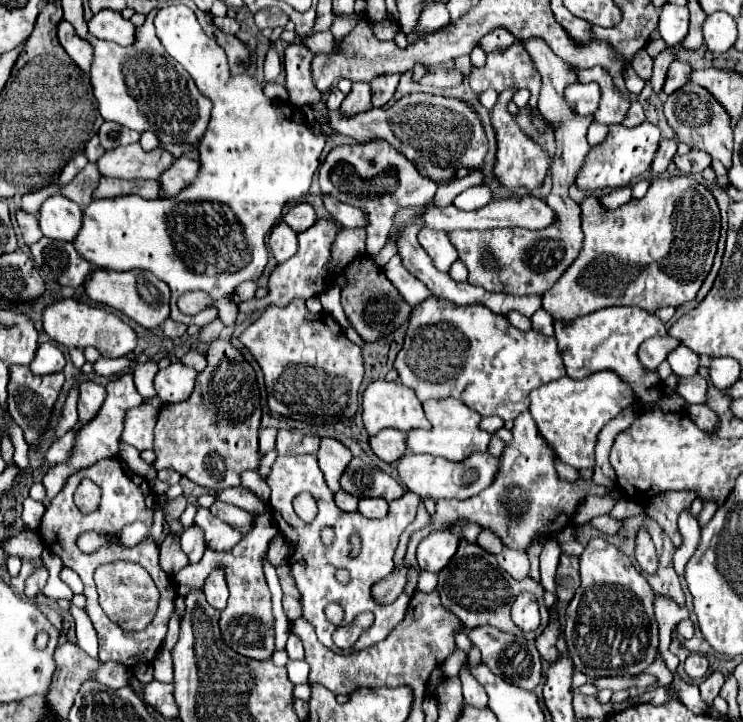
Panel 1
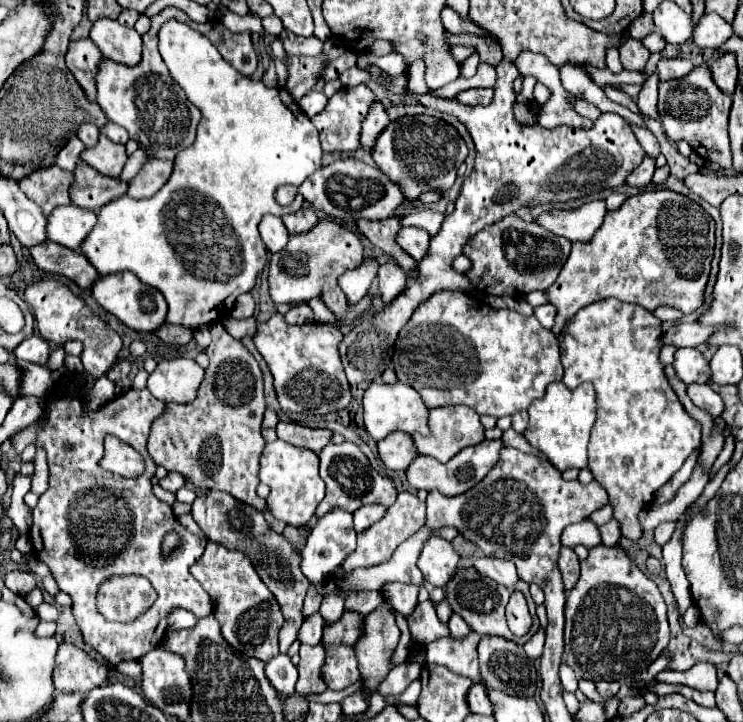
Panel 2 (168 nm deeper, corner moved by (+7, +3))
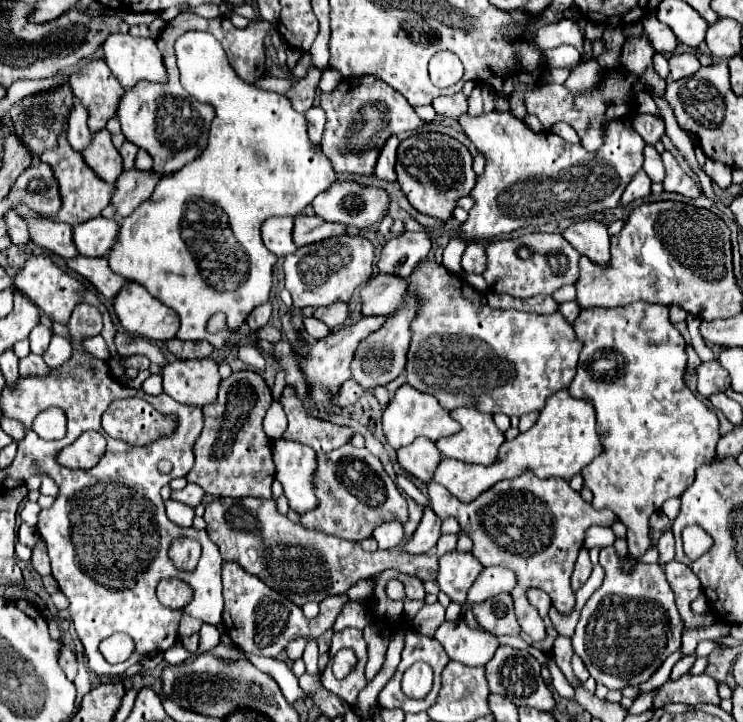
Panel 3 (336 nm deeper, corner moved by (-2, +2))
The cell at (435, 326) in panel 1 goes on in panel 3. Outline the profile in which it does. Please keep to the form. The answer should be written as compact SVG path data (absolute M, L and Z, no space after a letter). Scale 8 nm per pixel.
M436 261L420 263L408 279L408 293L418 297L418 313L410 325L412 343L408 351L406 377L408 383L438 399L438 403L452 411L456 407L486 409L482 413L524 415L540 411L550 395L566 389L576 373L582 343L574 337L572 325L562 313L536 315L516 309L492 309L484 293L474 291L462 277L450 273Z

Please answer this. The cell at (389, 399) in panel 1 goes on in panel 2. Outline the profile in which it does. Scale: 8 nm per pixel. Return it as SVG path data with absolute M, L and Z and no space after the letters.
M371 382L363 394L363 420L365 420L365 430L369 432L373 440L381 440L389 432L395 432L395 430L401 430L405 434L413 434L413 432L429 434L427 406L423 404L415 388L401 382L395 382L395 384Z

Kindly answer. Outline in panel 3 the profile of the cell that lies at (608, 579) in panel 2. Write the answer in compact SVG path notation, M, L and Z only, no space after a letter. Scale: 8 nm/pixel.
M604 547L600 551L600 565L606 569L606 577L586 601L572 637L574 653L584 661L596 683L608 689L636 687L648 681L664 659L680 649L684 629L662 567L658 563L636 565L632 573L622 573L618 567L620 561L614 547Z

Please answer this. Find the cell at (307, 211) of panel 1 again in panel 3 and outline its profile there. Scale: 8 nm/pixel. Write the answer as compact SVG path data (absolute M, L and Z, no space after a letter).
M298 215L294 217L294 243L298 247L316 243L316 241L324 241L328 237L338 237L338 235L346 235L346 225L340 223L328 223L316 215L306 217L306 215Z

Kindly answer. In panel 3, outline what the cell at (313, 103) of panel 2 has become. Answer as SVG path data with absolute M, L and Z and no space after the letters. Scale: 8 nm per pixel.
M316 105L316 107L310 107L310 109L306 111L308 137L310 137L310 141L314 141L314 145L318 145L318 147L320 147L324 123L326 123L326 115L324 115L324 111L322 111L318 105Z

